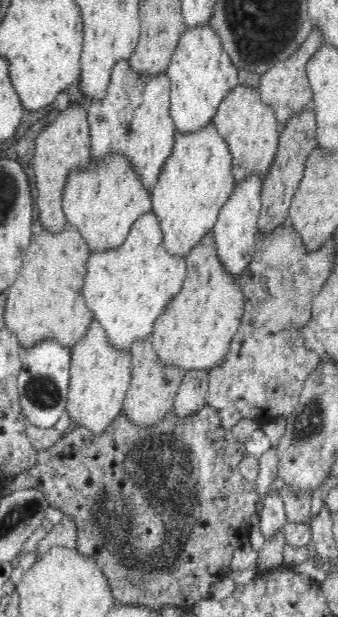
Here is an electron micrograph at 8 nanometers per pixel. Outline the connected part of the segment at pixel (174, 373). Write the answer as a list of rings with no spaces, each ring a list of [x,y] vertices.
[[[135,342],[131,348],[132,380],[123,406],[125,417],[137,427],[153,427],[158,424],[174,408],[177,390],[182,382],[182,370],[170,364],[162,364],[152,344]]]

